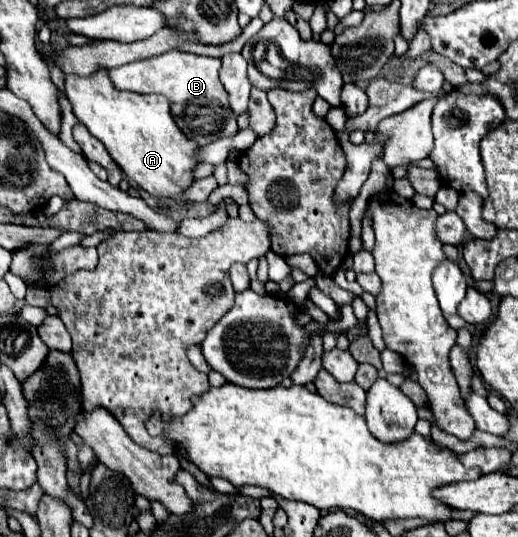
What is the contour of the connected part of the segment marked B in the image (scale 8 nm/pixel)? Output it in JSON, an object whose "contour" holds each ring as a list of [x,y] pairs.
{"contour":[[[171,50],[157,58],[147,58],[141,62],[131,62],[113,68],[109,70],[109,76],[119,90],[167,96],[171,102],[171,114],[181,132],[189,140],[197,142],[197,146],[205,146],[217,138],[233,136],[237,132],[237,116],[229,106],[229,98],[223,84],[219,82],[219,68],[219,58]]]}

